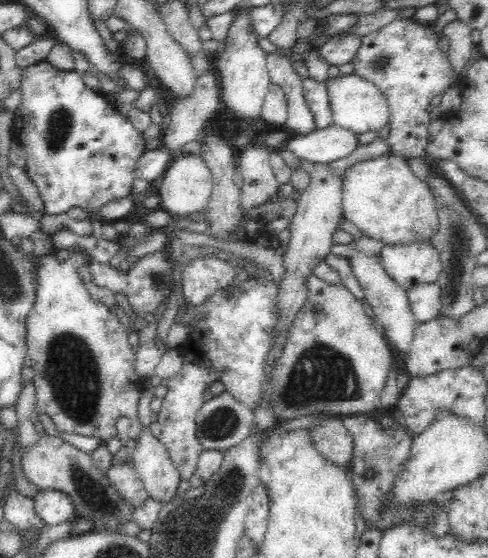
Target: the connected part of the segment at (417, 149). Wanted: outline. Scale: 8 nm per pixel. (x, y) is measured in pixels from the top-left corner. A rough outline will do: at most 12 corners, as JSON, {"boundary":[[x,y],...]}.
{"boundary":[[434,24],[362,36],[352,73],[391,110],[389,153],[418,157],[430,100],[453,85]]}

